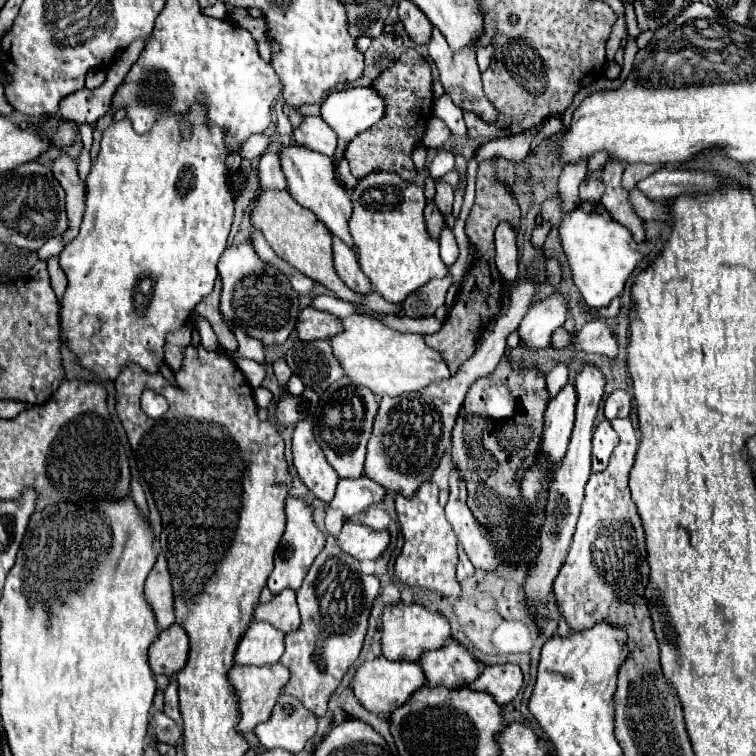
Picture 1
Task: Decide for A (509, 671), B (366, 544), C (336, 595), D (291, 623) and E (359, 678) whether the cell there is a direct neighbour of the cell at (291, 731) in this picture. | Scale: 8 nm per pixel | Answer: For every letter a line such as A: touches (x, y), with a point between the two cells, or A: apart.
A: apart
B: apart
C: touches (301, 703)
D: apart
E: apart

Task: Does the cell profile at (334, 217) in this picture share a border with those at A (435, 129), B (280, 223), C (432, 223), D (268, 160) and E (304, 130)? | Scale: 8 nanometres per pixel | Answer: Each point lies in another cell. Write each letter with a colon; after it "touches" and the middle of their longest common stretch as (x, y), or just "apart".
A: apart
B: touches (310, 210)
C: apart
D: touches (281, 169)
E: touches (313, 149)

